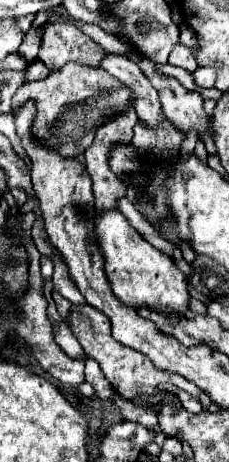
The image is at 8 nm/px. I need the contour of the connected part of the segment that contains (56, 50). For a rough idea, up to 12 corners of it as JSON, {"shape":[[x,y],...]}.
{"shape":[[72,23],[44,25],[38,59],[100,65],[106,51]]}

